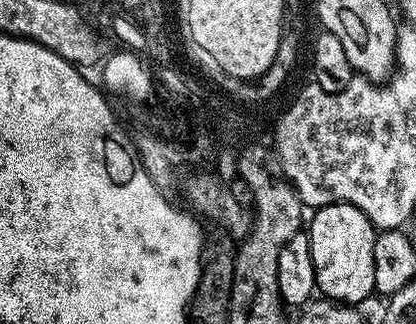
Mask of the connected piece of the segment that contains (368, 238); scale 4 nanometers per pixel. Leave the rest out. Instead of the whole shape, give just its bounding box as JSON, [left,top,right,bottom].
[308,205,376,307]

